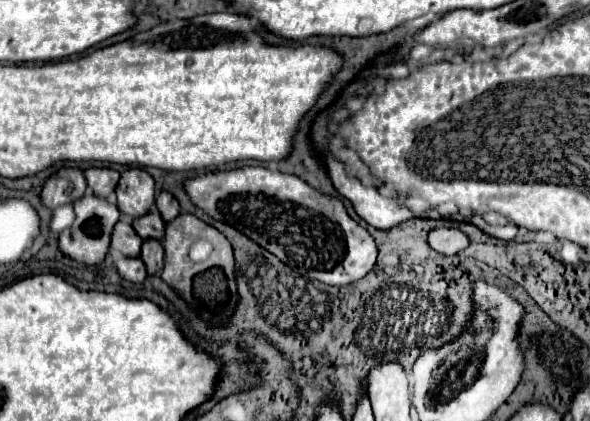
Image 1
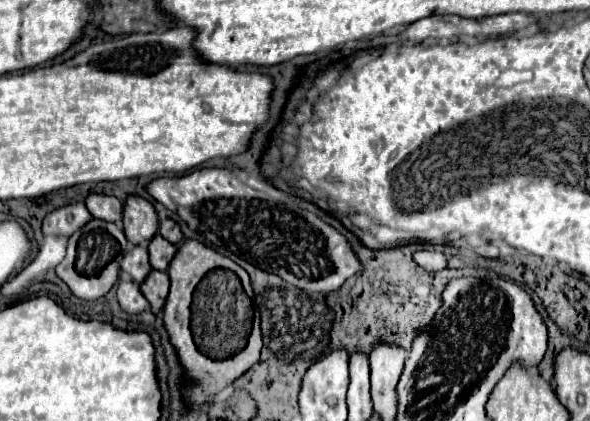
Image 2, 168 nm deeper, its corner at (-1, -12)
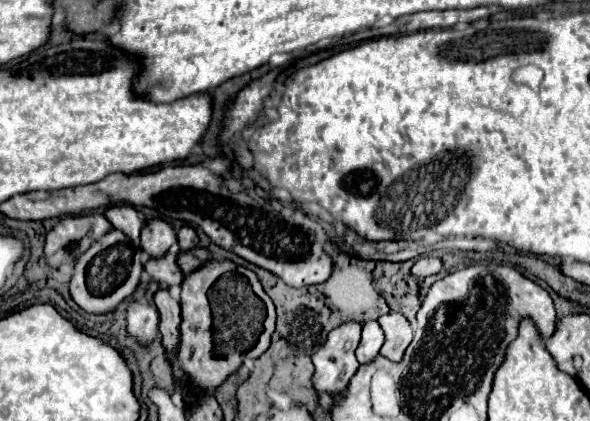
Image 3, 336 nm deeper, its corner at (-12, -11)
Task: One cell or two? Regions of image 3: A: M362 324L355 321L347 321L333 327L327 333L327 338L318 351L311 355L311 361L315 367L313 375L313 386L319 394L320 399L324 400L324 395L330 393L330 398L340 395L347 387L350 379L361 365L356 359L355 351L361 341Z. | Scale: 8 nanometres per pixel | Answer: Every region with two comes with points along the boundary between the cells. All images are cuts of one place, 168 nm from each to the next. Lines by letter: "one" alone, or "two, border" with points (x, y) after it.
A: one

